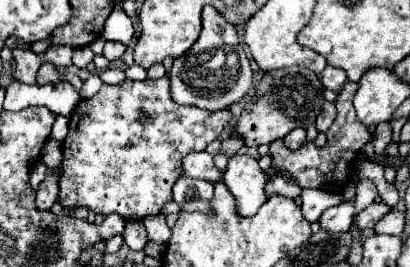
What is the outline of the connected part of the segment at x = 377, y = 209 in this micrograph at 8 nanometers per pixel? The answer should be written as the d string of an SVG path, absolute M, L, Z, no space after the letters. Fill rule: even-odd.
M373 202L373 204L369 204L363 212L359 212L357 216L355 216L355 226L359 228L359 230L363 230L363 228L373 228L377 222L379 222L379 218L383 216L383 214L387 214L391 208L387 206L387 204L383 204L383 202Z

